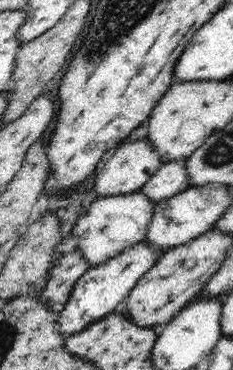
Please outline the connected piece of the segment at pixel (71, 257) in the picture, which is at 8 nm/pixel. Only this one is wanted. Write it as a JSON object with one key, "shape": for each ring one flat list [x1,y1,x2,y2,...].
{"shape":[[76,248,72,253,60,258,58,267,51,271,49,285,39,293,41,298,53,310,61,312,67,305,79,277,83,277,83,273,91,269,92,265,86,261,82,251]]}

